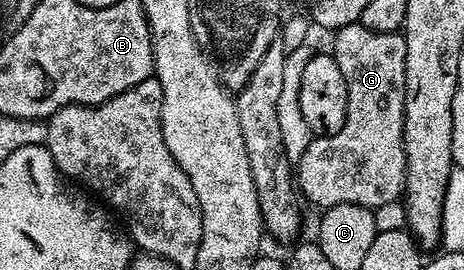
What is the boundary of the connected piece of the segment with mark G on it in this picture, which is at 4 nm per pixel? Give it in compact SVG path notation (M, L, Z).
M360 22L336 29L331 55L345 79L345 125L330 136L318 136L303 150L295 164L299 192L306 201L318 204L321 210L344 203L353 203L380 210L402 199L405 190L405 71L407 46L401 32L372 32Z

